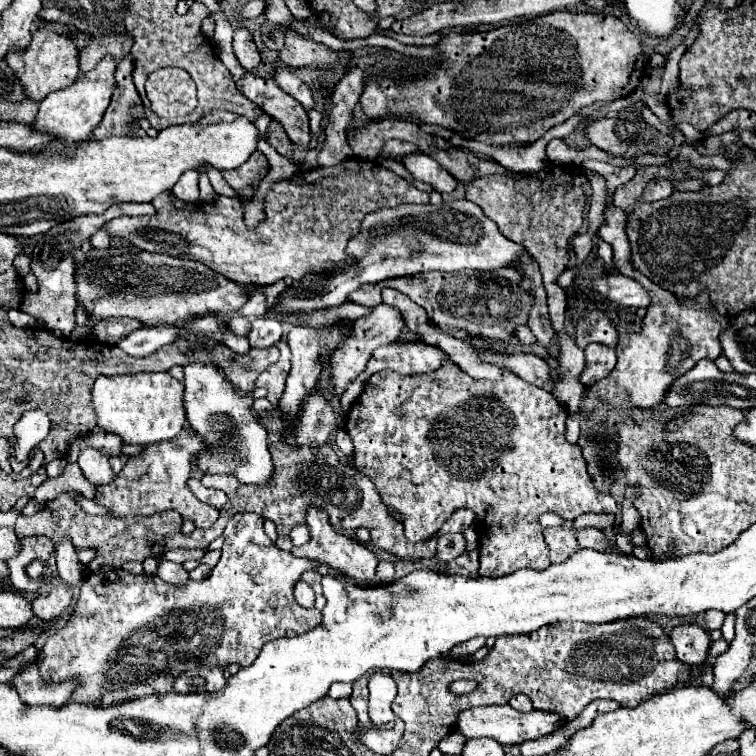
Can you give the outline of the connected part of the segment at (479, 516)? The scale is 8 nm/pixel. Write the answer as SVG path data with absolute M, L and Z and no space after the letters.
M446 362L440 370L430 372L430 374L412 374L412 376L404 376L392 370L382 370L376 372L364 386L362 394L356 398L356 402L352 404L346 424L344 428L348 430L352 442L354 442L354 466L356 470L360 470L364 476L368 476L374 486L378 488L382 500L386 506L396 508L404 520L404 530L406 530L406 538L410 542L420 542L420 540L428 540L430 536L434 536L440 526L452 516L454 510L458 508L470 508L476 514L476 528L482 530L480 532L480 576L506 576L512 574L520 568L532 568L532 570L544 570L550 560L548 560L548 546L544 542L542 536L542 526L538 522L540 514L544 512L556 512L560 514L564 520L574 520L580 514L592 512L592 514L610 514L616 512L616 500L610 494L602 494L596 492L596 486L590 480L588 468L586 468L586 460L582 456L582 448L578 444L570 444L564 438L564 422L566 422L566 408L546 390L536 388L534 384L528 384L524 380L520 380L518 376L512 376L512 372L502 372L502 380L500 382L488 382L488 380L472 380L466 372L462 372L454 362Z

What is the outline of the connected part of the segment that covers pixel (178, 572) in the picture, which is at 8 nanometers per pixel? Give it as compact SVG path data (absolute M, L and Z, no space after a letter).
M158 558L158 578L162 578L164 582L170 584L184 584L184 580L188 580L188 572L182 568L182 564L176 562L168 562L164 558Z

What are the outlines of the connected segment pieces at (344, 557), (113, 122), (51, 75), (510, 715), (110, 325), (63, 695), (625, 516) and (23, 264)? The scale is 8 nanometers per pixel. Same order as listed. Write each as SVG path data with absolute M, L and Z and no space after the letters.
M314 504L308 506L306 510L306 522L310 526L310 542L302 548L292 548L292 552L300 558L308 558L308 560L316 560L322 564L328 564L336 570L340 570L346 578L354 578L354 580L372 580L374 572L376 572L376 564L378 564L378 556L364 544L338 534L330 522L328 522L328 514L324 512L324 508L316 508Z
M126 54L118 62L116 90L114 90L112 102L110 102L102 122L94 128L96 138L132 136L132 132L128 132L128 124L138 126L138 118L144 116L142 100L132 82L132 70L134 70L134 58L132 58L132 54Z
M38 28L32 34L32 42L26 50L10 50L6 54L6 60L8 60L10 68L16 70L16 76L22 80L28 96L38 102L44 100L44 96L48 92L70 86L78 78L78 72L80 72L78 48L76 48L74 40L68 36L62 36L62 34L50 32L46 28Z
M504 704L504 706L480 706L480 708L470 708L470 710L460 712L454 730L460 732L462 736L466 736L468 740L494 738L496 742L506 746L506 744L522 744L526 740L536 740L540 736L546 736L546 734L554 732L560 724L562 724L562 720L556 718L556 714L540 712L540 710L532 710L528 714L522 714L522 712L514 710L512 706Z
M110 318L110 320L102 320L102 324L94 326L94 334L98 338L98 342L104 344L118 344L120 340L124 340L124 336L128 336L130 332L142 328L144 324L140 320L132 320L132 318Z
M28 664L28 668L24 668L24 672L16 674L16 680L12 680L12 686L18 690L20 700L24 700L26 704L60 706L72 694L72 688L76 688L76 682L46 686L44 680L40 680L36 664Z
M626 498L622 502L622 530L624 532L632 532L636 528L640 528L640 514L634 508L634 502Z
M25 252L20 253L14 260L14 266L20 277L24 277L30 272L30 264L32 258L30 254Z

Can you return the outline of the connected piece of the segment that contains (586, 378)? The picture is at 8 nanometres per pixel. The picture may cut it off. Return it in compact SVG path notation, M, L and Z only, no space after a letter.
M590 344L586 348L586 370L582 374L582 382L590 386L592 382L608 376L608 372L612 372L614 366L616 366L616 354L612 348Z

